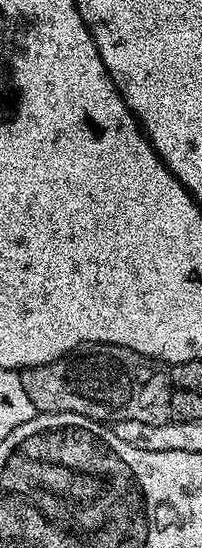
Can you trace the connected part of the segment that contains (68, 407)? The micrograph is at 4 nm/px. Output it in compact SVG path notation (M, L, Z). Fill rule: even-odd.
M93 342L86 346L78 346L75 350L70 350L63 357L48 362L45 366L28 366L26 370L18 371L21 384L25 388L25 393L29 395L29 400L33 400L33 408L41 414L83 414L86 418L93 419L94 422L104 424L114 424L121 420L142 420L145 424L161 424L171 417L169 412L169 400L171 399L172 385L171 375L160 363L153 358L146 358L137 352L133 352L124 346L114 346L108 342Z

